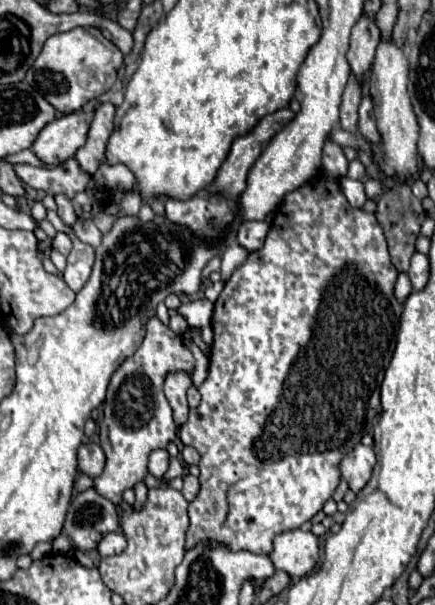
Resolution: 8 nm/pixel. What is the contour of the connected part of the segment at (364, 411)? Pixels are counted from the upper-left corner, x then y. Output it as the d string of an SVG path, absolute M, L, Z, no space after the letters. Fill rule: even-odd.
M319 172L313 180L299 186L297 190L289 192L279 208L275 210L275 220L267 234L267 240L261 250L249 254L247 262L233 272L233 276L225 282L221 290L215 310L213 310L213 344L211 344L211 358L209 358L209 372L205 382L197 388L201 394L201 404L189 410L189 420L179 428L179 438L185 446L193 446L201 454L199 462L199 482L201 490L193 502L189 502L189 530L185 538L185 548L191 550L199 544L219 542L225 544L231 552L253 552L259 556L269 556L273 550L273 538L285 530L295 530L303 522L311 520L323 504L333 496L339 480L341 470L339 462L345 454L349 454L363 438L363 434L373 430L373 418L381 412L379 388L383 382L385 368L391 362L395 342L397 342L397 328L401 318L401 302L393 296L393 286L397 280L397 268L389 260L387 242L383 236L383 228L379 226L375 214L369 214L361 208L353 208L341 192L337 180L327 178Z

